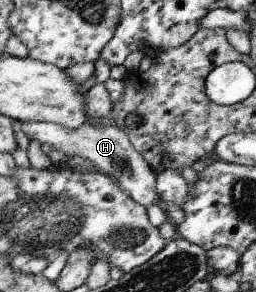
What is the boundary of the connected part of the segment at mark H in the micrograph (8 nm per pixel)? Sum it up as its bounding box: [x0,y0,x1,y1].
[21,121,162,207]

